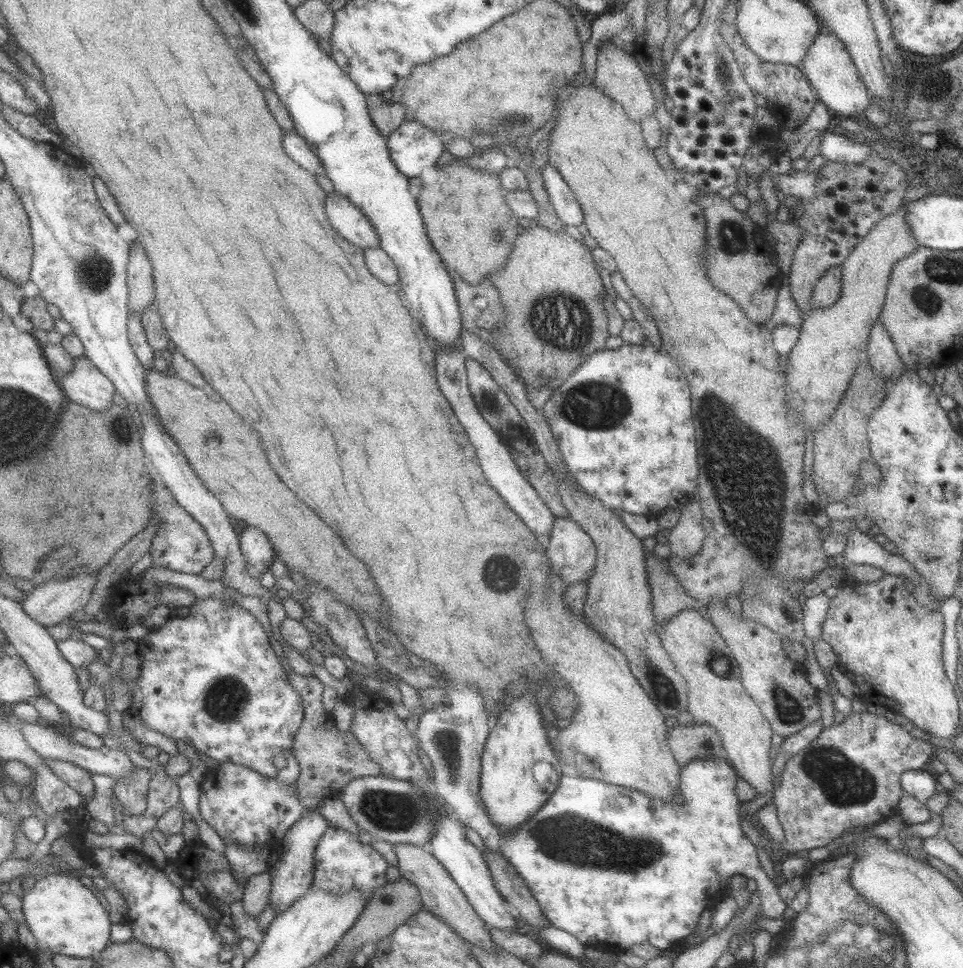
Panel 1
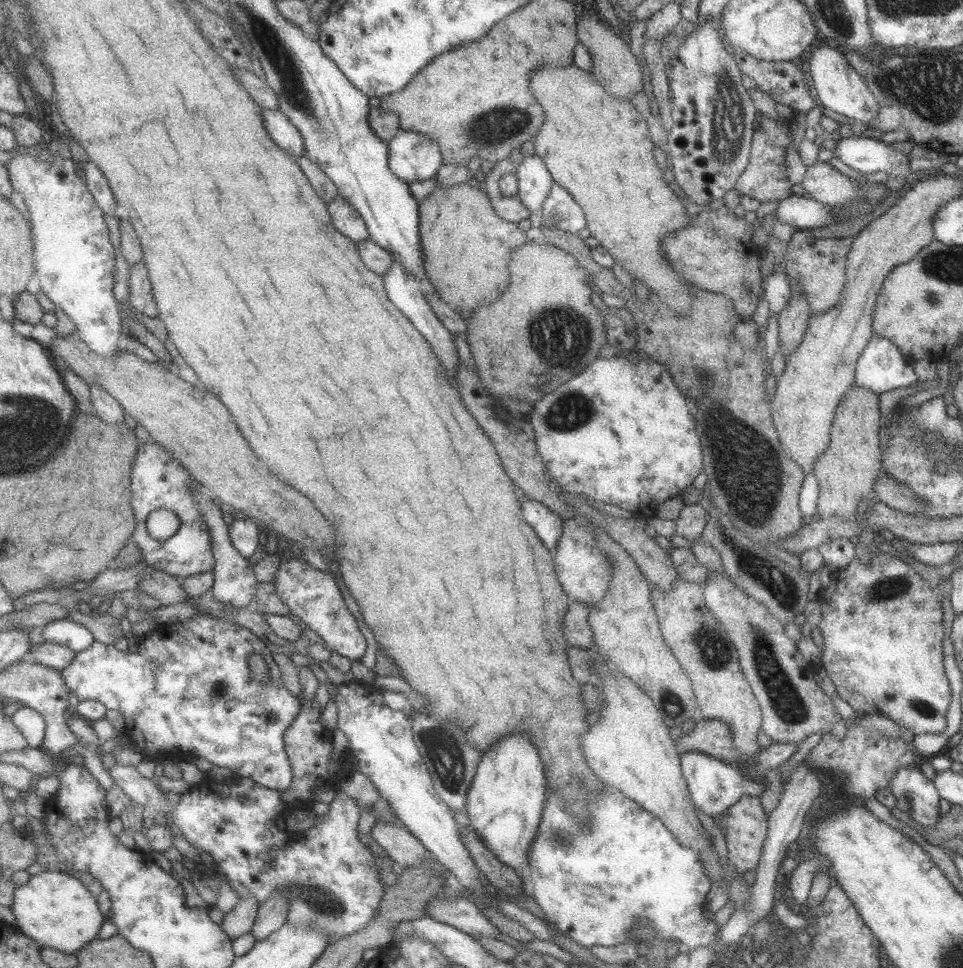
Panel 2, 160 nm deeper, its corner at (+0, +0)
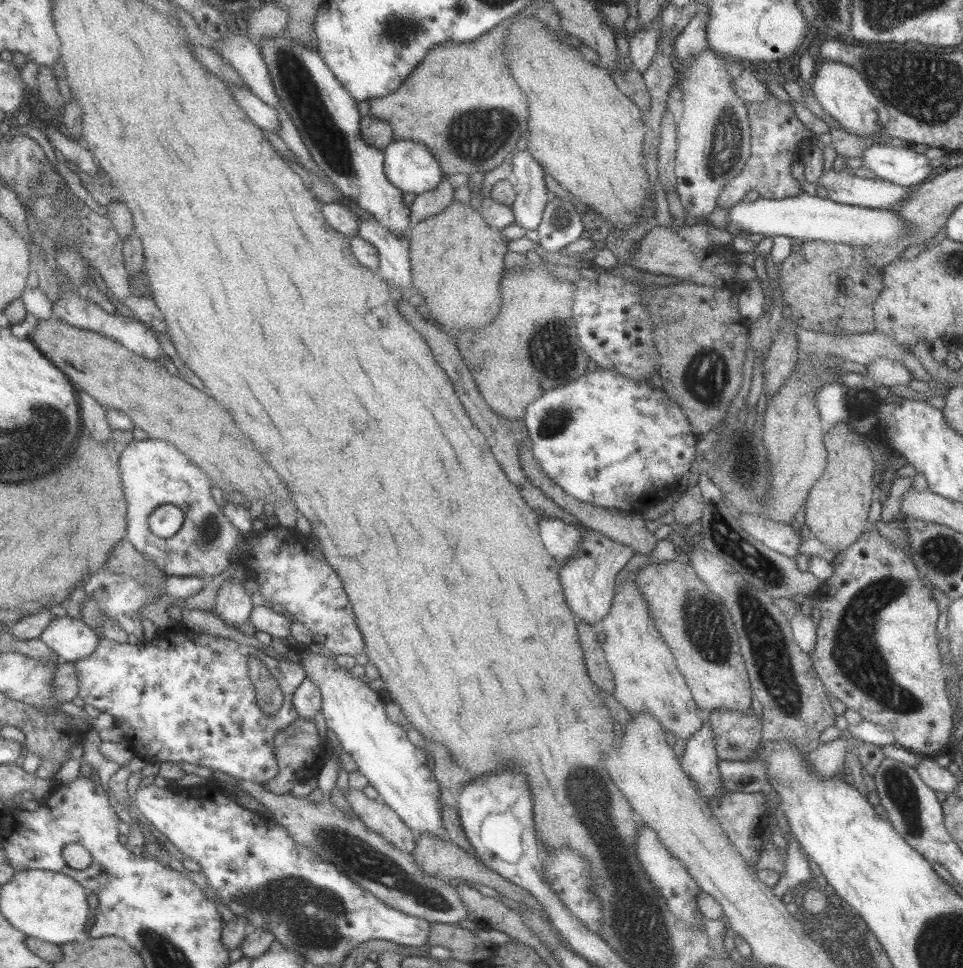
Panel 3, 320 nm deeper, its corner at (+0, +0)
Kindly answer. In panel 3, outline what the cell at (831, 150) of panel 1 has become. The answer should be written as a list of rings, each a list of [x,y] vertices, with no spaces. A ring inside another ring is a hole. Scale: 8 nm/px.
[[[871,145],[859,159],[877,178],[905,188],[919,186],[933,172],[924,154],[899,146]]]

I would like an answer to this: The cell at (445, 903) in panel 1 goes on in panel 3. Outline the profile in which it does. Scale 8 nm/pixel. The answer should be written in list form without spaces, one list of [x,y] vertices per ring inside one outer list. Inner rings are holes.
[[[347,787],[344,798],[352,812],[367,828],[385,837],[394,847],[409,853],[415,846],[415,833],[403,824],[403,821],[379,799],[369,799],[359,789]]]

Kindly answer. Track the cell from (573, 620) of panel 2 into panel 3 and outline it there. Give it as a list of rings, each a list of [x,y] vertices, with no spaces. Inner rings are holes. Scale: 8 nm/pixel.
[[[583,621],[577,622],[577,636],[581,636],[579,646],[583,650],[587,674],[589,674],[591,682],[594,686],[597,686],[599,691],[605,691],[607,694],[612,695],[613,678],[609,667],[605,663],[601,644],[597,642],[597,633],[597,627],[591,627]]]

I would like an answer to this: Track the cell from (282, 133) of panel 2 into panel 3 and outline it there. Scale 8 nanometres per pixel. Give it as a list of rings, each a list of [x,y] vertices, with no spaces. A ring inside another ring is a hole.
[[[231,86],[237,104],[240,105],[259,128],[279,136],[279,121],[274,108],[267,106],[260,98],[257,98],[249,89],[245,87]]]

